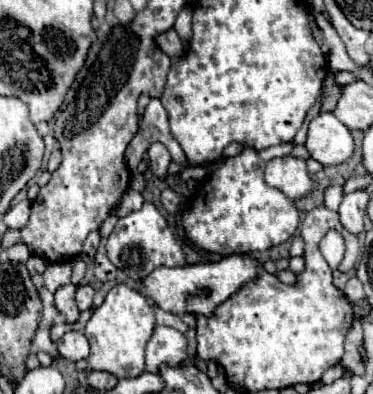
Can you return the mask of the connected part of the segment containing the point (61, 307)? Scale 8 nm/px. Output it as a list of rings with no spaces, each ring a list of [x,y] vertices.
[[[68,284],[54,294],[56,296],[56,308],[58,308],[58,312],[62,312],[66,316],[68,324],[78,322],[78,318],[80,318],[80,310],[74,302],[74,292],[76,292],[76,286]]]

